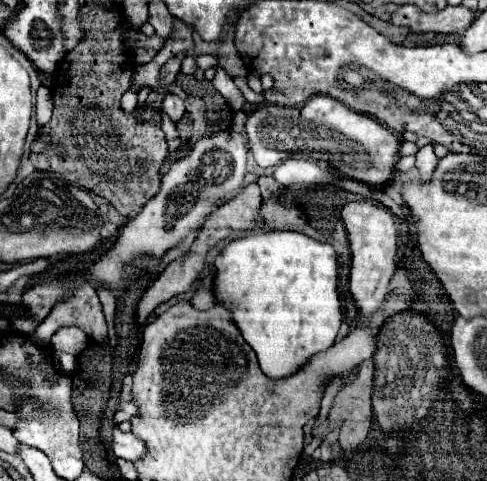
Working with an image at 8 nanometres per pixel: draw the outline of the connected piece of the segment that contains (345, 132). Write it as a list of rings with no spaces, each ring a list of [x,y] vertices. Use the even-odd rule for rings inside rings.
[[[312,96],[302,108],[262,104],[248,116],[246,132],[250,150],[262,168],[276,166],[288,158],[314,158],[330,162],[334,170],[348,178],[368,186],[384,186],[398,160],[398,134],[330,96]]]

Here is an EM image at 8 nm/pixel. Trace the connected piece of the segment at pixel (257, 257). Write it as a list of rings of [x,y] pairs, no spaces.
[[[260,232],[228,242],[216,256],[214,266],[214,302],[230,310],[232,322],[256,350],[260,368],[270,380],[300,372],[312,354],[324,352],[334,344],[344,312],[338,294],[338,254],[330,244],[316,242],[300,232]]]

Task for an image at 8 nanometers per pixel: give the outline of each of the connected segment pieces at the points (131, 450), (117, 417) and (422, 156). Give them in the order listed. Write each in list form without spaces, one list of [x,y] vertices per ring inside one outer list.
[[[118,428],[112,430],[112,452],[116,454],[116,458],[124,458],[124,460],[136,460],[144,454],[144,444],[138,442],[138,438],[134,434],[124,434]]]
[[[124,402],[124,404],[120,404],[118,408],[116,408],[116,412],[114,412],[114,422],[116,424],[120,424],[120,422],[124,422],[124,420],[130,420],[134,414],[136,414],[136,404],[134,402]]]
[[[426,144],[424,148],[418,150],[418,154],[416,154],[416,168],[418,168],[420,174],[422,174],[422,180],[430,180],[436,164],[438,164],[438,158],[436,158],[436,154],[434,154],[432,144]]]

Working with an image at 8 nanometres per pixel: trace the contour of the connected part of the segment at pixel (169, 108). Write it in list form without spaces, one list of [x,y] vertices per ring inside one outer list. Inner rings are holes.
[[[170,94],[170,96],[164,98],[164,106],[162,106],[162,110],[168,114],[168,118],[170,118],[172,122],[180,122],[182,116],[184,116],[184,112],[186,112],[184,102],[182,102],[176,94]]]

